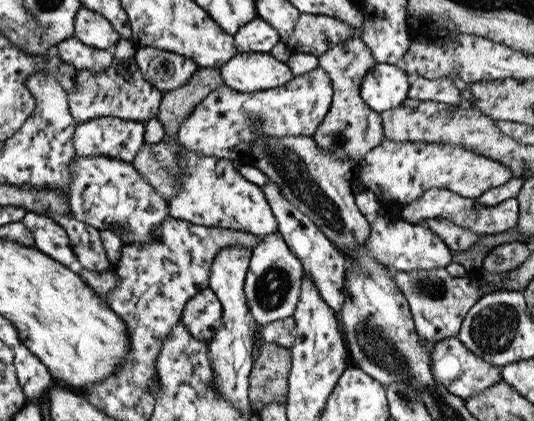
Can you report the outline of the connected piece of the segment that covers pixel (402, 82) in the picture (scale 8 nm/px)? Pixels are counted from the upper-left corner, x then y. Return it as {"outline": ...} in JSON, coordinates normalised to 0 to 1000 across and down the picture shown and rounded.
{"outline":[[[704,150],[674,197],[680,240],[704,266],[747,254],[766,230],[762,173],[749,152]]]}

